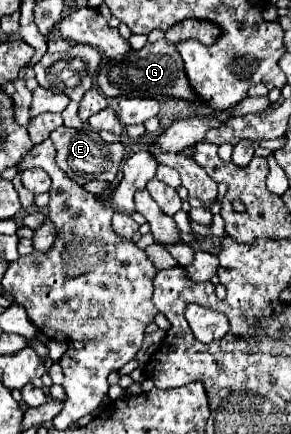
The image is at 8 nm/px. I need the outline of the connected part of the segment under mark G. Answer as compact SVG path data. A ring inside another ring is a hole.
M164 39L156 43L146 43L140 51L130 49L122 59L108 59L100 65L96 77L98 91L104 97L176 97L182 101L198 101L198 95L190 87L190 81L184 71L182 57L176 51L176 45L168 45Z

